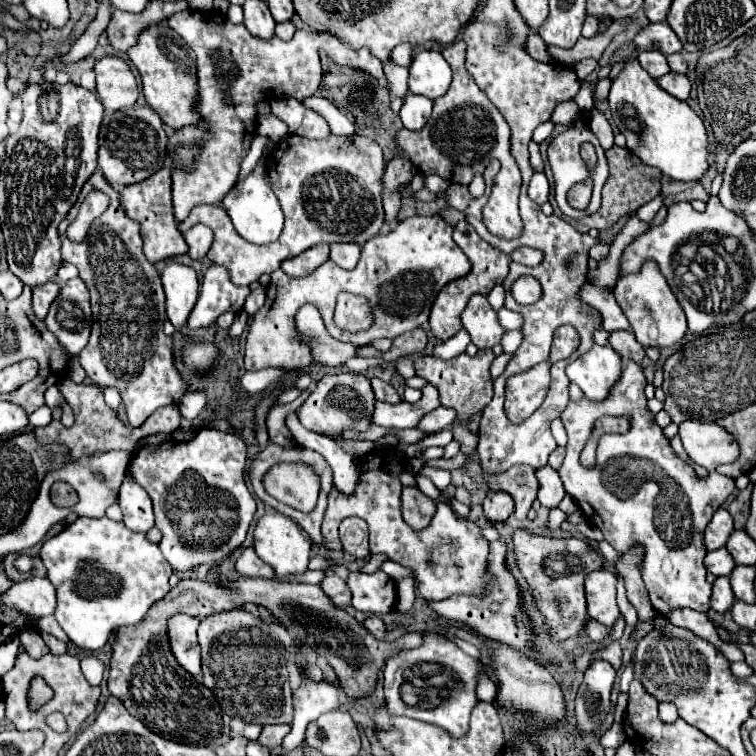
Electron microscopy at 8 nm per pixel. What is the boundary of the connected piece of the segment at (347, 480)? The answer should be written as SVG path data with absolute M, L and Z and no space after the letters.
M295 412L287 416L285 420L287 428L291 430L293 438L297 444L301 444L303 448L309 448L309 450L315 450L319 452L327 464L333 468L333 480L335 480L335 486L341 490L341 492L351 492L355 490L355 480L357 480L357 470L359 470L359 462L345 454L333 438L327 438L327 436L319 436L315 432L309 432L307 428L303 428L299 424L299 420L295 420Z

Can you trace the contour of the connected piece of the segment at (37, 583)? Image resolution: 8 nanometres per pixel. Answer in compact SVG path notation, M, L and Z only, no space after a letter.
M31 576L9 588L3 594L3 602L33 618L43 618L55 610L55 588L47 578Z

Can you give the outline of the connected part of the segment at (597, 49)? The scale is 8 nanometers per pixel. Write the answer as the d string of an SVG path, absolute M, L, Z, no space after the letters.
M625 20L623 22L613 22L605 34L599 34L599 36L593 36L593 38L581 38L571 50L561 50L561 48L551 48L549 46L549 54L557 62L561 62L561 64L565 62L567 66L575 66L583 58L595 58L595 60L599 60L599 56L603 54L603 50L607 48L607 44L611 42L611 38L615 34L623 32L625 24L627 24Z

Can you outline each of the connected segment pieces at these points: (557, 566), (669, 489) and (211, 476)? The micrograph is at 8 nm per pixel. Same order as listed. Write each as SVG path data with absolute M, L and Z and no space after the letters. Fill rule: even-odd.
M523 526L513 532L513 552L515 562L529 584L529 590L535 598L539 612L545 618L551 636L559 642L567 638L577 638L589 622L583 580L587 574L603 566L601 554L583 540L537 536Z
M627 362L623 368L623 380L615 384L615 392L603 404L587 404L587 400L571 402L561 414L565 430L569 434L567 456L557 470L565 492L579 502L587 502L603 520L603 536L617 550L627 552L633 544L645 546L643 580L651 596L651 604L657 612L669 612L673 608L691 608L697 612L709 610L711 584L707 584L707 570L703 558L707 554L703 544L703 530L709 524L717 508L735 490L729 476L711 472L701 480L693 468L677 458L663 428L655 422L655 414L647 408L643 388L647 380L643 370L635 362ZM601 416L633 416L633 426L627 434L603 434L597 442L597 464L585 470L579 464L579 454L585 442L591 438L595 422Z
M205 428L195 440L173 443L168 447L141 449L133 455L129 474L153 500L155 526L163 532L159 548L175 572L187 572L199 564L217 564L243 544L257 504L245 484L247 446L239 434Z

